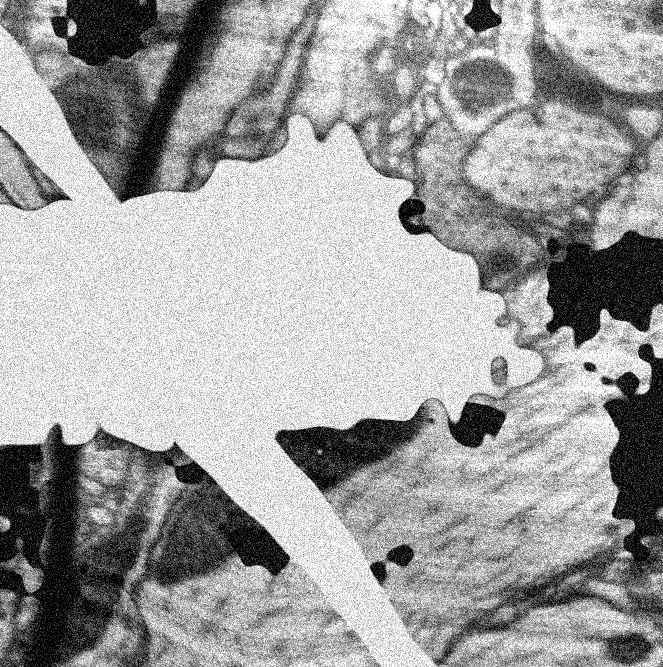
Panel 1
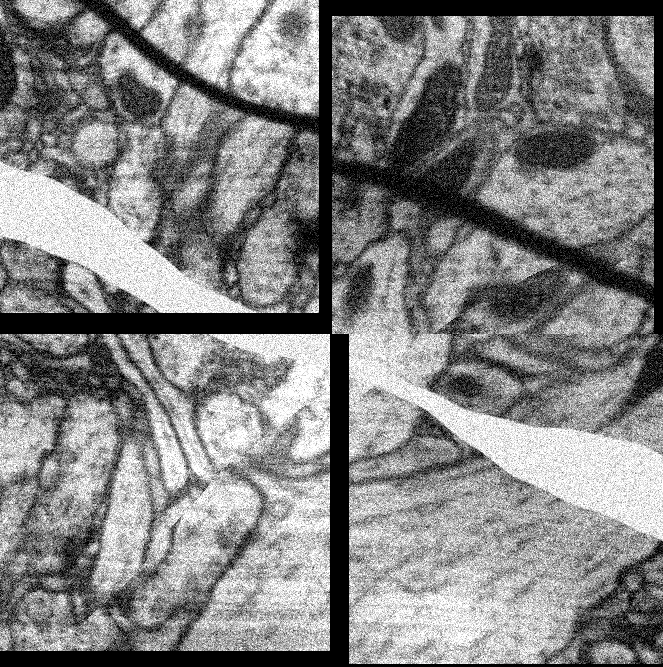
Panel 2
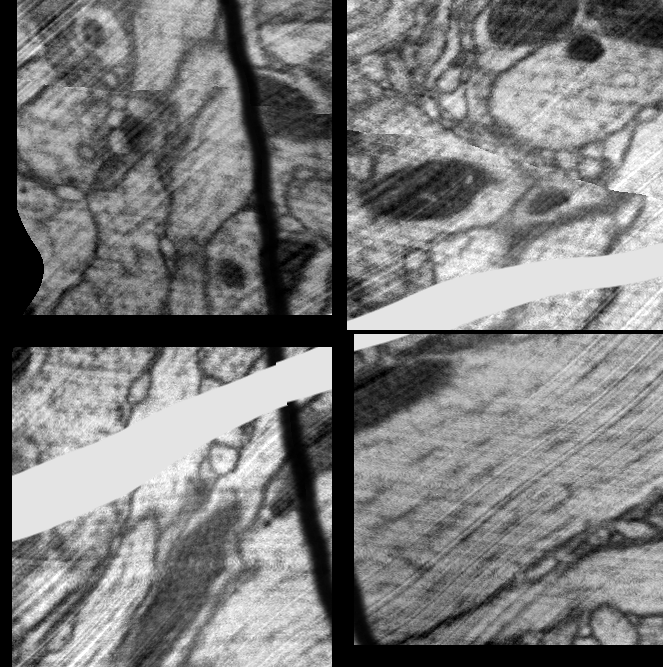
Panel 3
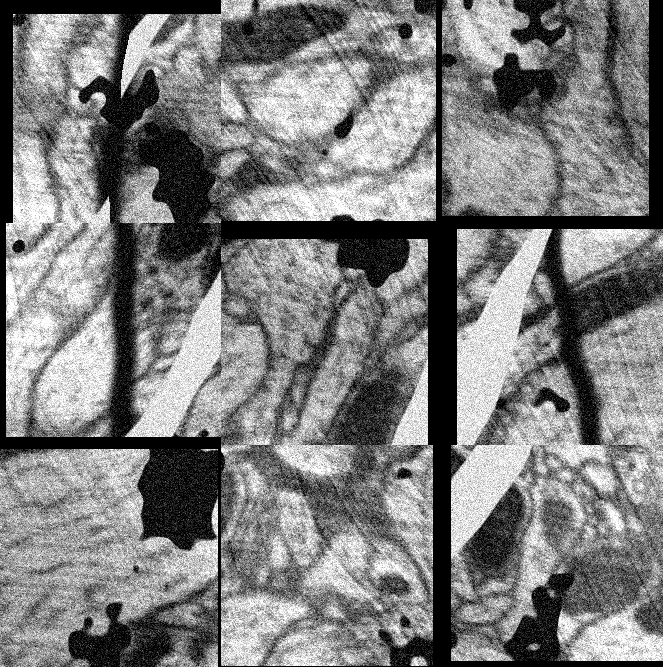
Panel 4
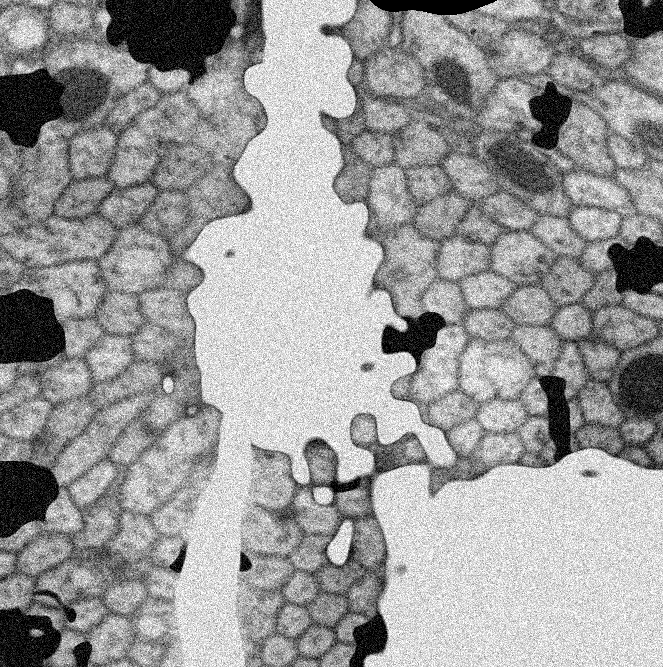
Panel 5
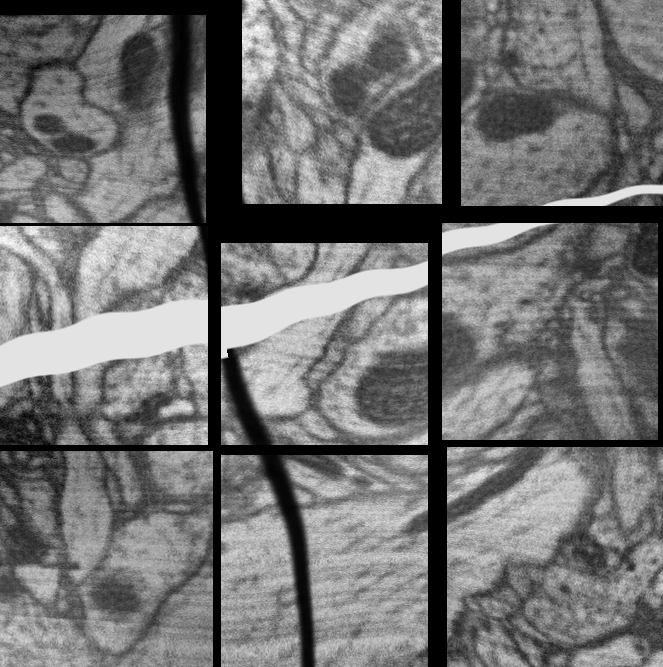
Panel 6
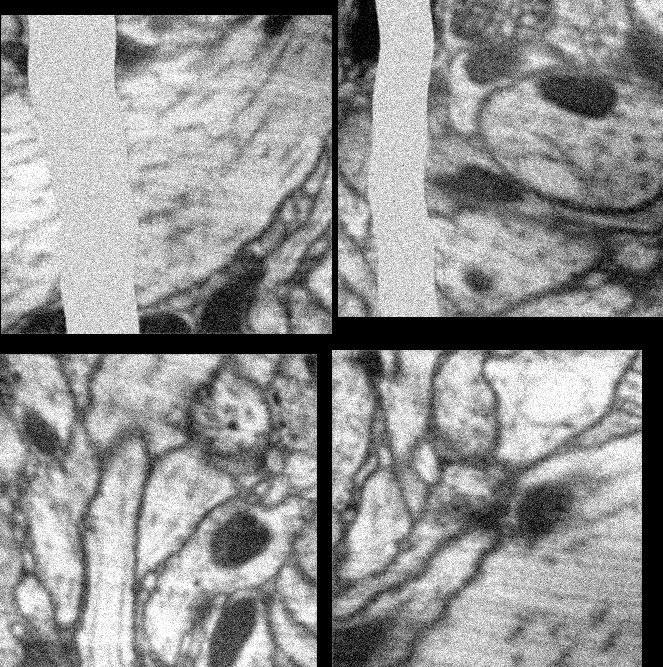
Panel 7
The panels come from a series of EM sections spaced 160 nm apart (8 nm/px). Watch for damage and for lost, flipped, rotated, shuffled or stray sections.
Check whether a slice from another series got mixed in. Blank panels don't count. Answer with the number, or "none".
5

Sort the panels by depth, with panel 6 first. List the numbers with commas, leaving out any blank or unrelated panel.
6, 2, 7, 4, 3, 1

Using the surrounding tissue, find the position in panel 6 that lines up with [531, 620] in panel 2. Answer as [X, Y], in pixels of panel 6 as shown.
[403, 614]

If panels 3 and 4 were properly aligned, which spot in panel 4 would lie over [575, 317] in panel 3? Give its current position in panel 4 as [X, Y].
[406, 126]

